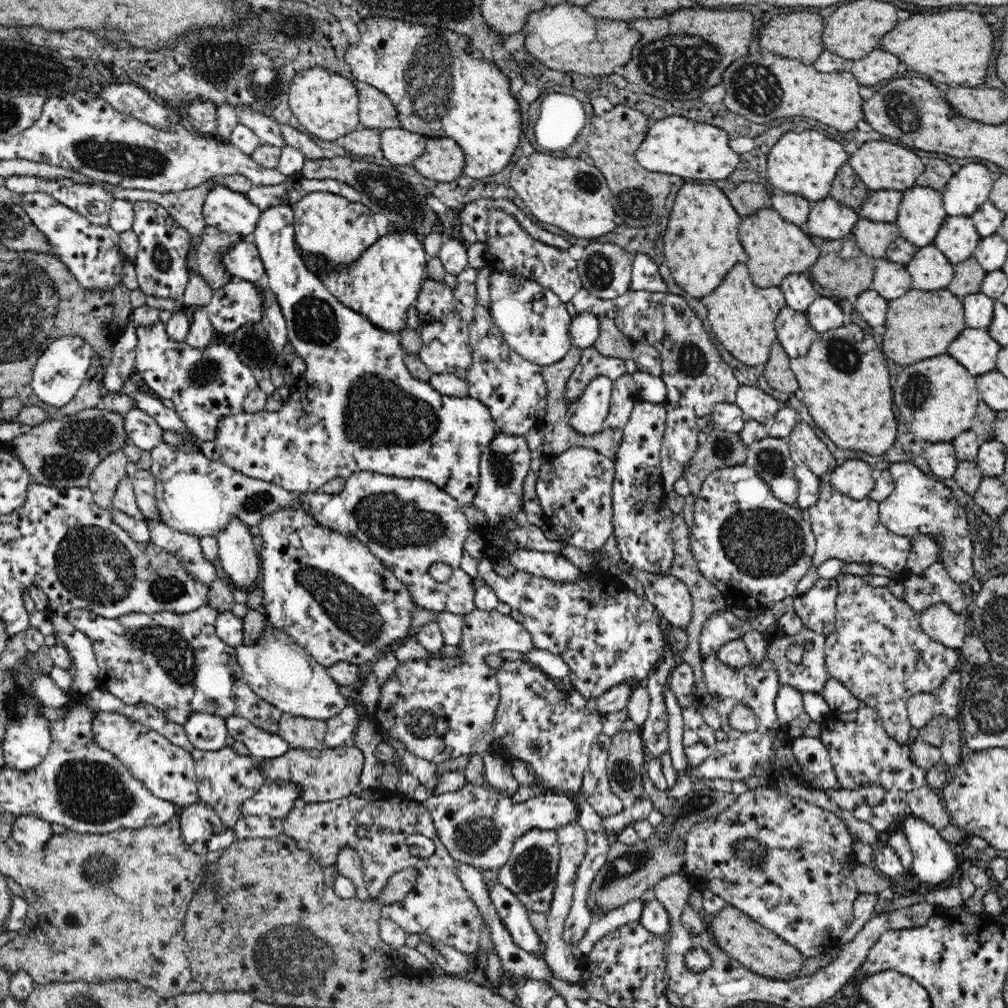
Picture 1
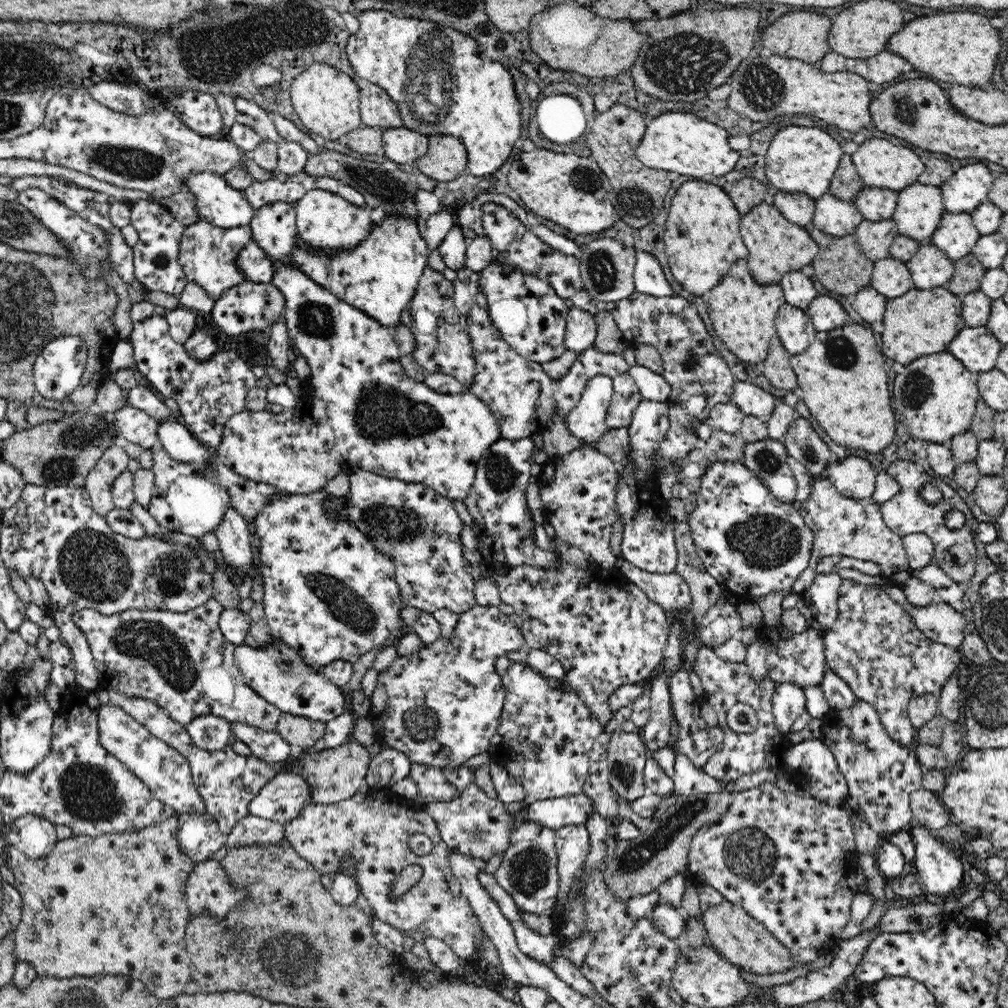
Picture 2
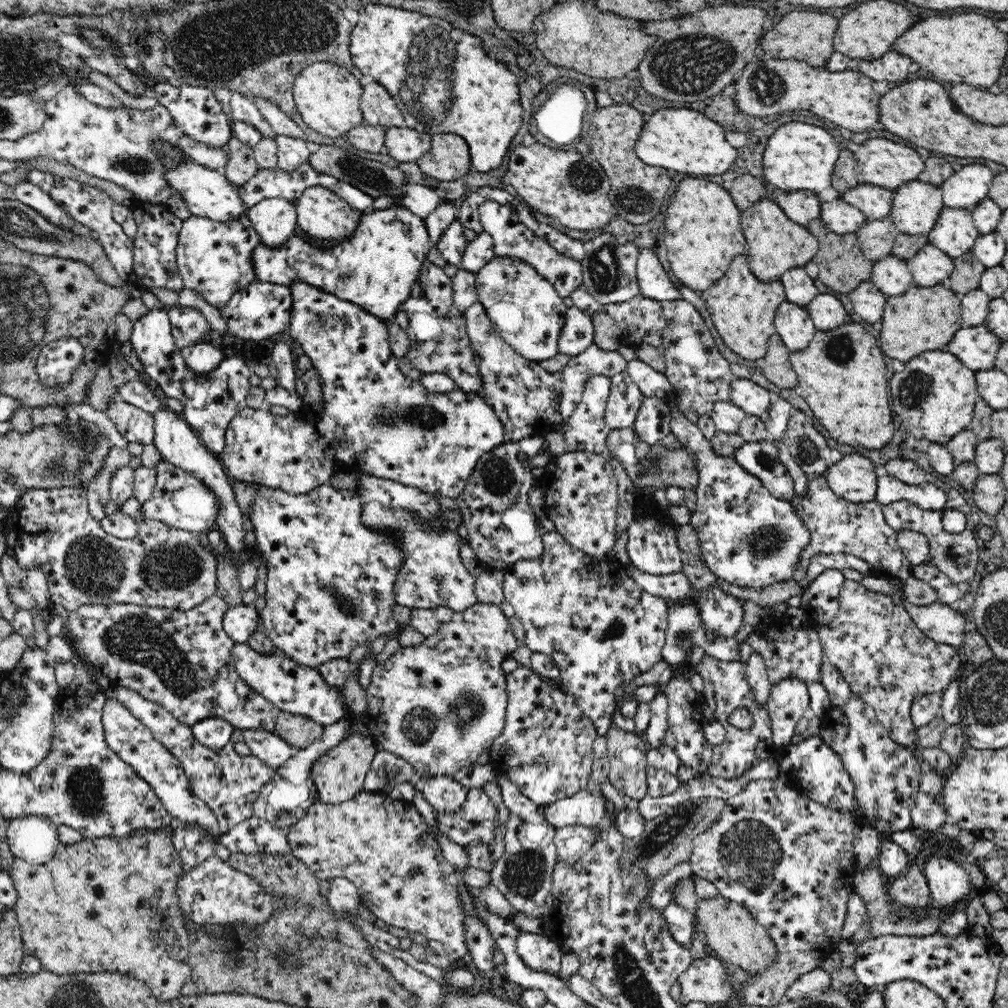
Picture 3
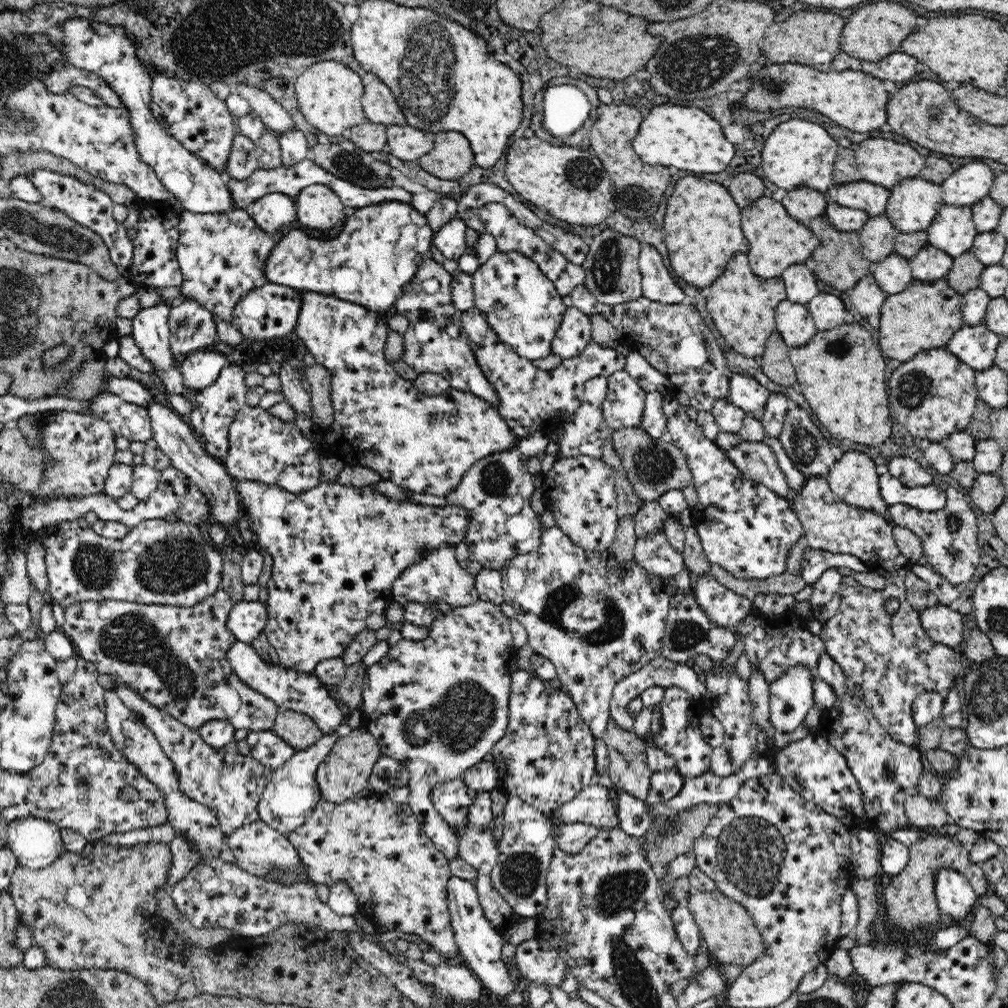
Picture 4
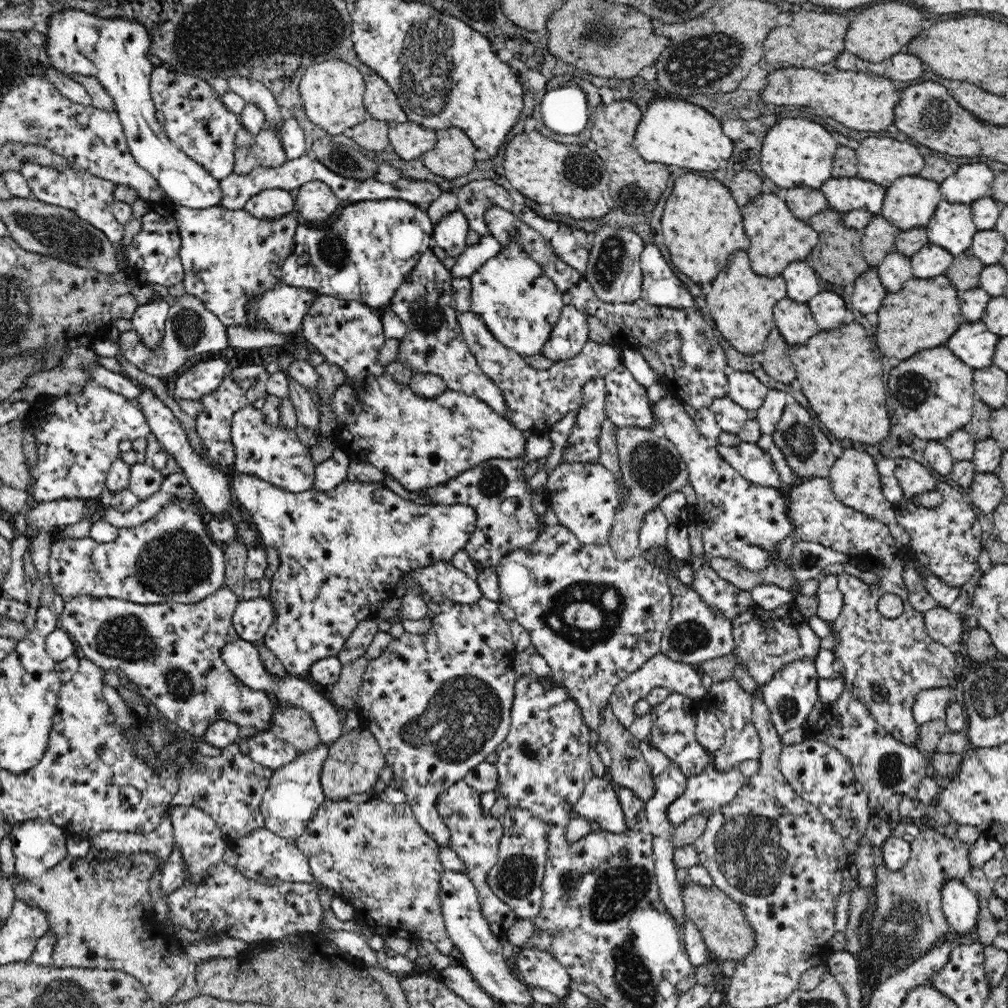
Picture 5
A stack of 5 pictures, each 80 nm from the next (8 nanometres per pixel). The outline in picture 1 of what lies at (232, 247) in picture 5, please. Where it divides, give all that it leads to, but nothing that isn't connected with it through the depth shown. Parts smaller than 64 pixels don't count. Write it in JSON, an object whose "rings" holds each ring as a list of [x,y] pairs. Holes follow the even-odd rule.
{"rings":[[[207,226],[200,241],[200,246],[196,253],[192,255],[190,252],[187,261],[189,262],[190,272],[200,272],[200,274],[207,280],[209,286],[213,290],[218,290],[228,284],[233,276],[224,269],[222,265],[222,254],[224,250],[240,241],[240,236],[230,235],[221,232],[212,226]]]}

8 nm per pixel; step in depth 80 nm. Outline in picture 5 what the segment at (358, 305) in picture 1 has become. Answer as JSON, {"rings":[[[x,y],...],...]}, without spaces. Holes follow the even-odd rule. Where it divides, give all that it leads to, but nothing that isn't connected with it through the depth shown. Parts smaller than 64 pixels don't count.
{"rings":[[[376,199],[346,205],[338,220],[320,228],[300,224],[294,235],[290,256],[280,260],[276,279],[280,284],[308,289],[320,295],[364,303],[380,309],[396,296],[401,284],[409,277],[421,254],[433,243],[434,224],[417,204],[400,199]]]}

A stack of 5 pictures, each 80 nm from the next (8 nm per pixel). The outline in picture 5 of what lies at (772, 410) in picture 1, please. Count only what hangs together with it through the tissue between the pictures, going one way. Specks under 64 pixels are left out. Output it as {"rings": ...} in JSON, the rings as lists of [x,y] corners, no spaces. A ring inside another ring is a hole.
{"rings":[[[729,370],[727,381],[727,396],[751,413],[762,406],[769,391],[756,375],[744,371]]]}

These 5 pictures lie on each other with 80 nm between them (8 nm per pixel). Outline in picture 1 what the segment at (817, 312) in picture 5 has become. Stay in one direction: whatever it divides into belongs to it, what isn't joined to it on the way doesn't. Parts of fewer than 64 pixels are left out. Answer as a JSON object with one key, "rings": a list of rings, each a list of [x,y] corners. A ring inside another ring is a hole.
{"rings":[[[819,296],[806,312],[810,326],[817,332],[826,332],[842,326],[843,311],[835,299],[829,296]]]}

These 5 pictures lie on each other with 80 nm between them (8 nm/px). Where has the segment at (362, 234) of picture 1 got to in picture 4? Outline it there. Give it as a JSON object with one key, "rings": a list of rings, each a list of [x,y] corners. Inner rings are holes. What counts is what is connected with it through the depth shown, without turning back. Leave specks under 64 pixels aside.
{"rings":[[[313,184],[302,190],[295,199],[297,222],[314,231],[341,229],[351,215],[344,212],[341,198],[328,186]]]}

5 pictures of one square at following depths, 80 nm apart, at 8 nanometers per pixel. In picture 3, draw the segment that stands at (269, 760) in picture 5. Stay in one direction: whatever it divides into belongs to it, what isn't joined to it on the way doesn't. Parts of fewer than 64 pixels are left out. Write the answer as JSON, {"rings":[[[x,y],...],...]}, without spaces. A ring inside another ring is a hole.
{"rings":[[[246,728],[240,731],[239,736],[247,743],[251,754],[268,766],[277,768],[292,758],[292,745],[273,730],[268,732],[262,729]]]}

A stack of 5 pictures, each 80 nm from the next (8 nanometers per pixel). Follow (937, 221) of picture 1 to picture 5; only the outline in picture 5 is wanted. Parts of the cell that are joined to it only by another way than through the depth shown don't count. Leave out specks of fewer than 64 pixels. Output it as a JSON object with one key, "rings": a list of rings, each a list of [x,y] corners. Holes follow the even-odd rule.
{"rings":[[[919,175],[900,177],[885,189],[880,215],[900,231],[925,229],[942,199],[936,181]]]}

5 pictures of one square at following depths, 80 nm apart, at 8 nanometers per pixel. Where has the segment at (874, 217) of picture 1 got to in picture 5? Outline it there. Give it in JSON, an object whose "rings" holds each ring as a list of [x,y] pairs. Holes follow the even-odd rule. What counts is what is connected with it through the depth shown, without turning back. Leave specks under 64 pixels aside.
{"rings":[[[860,177],[831,178],[821,186],[830,207],[841,212],[866,209],[873,216],[880,215],[885,187]]]}

